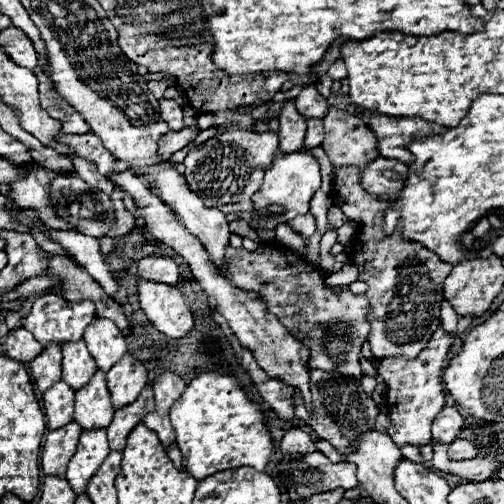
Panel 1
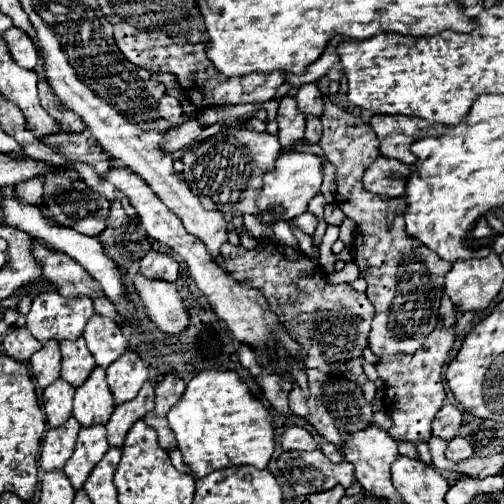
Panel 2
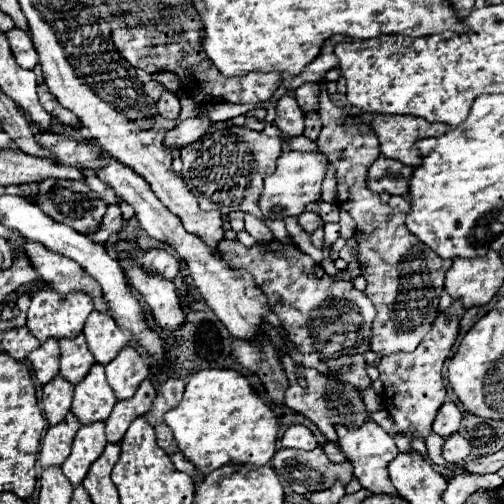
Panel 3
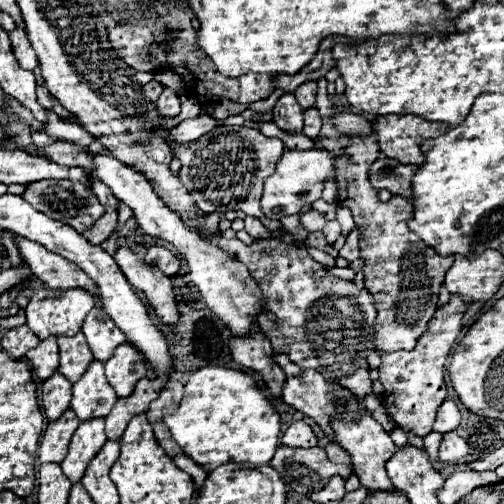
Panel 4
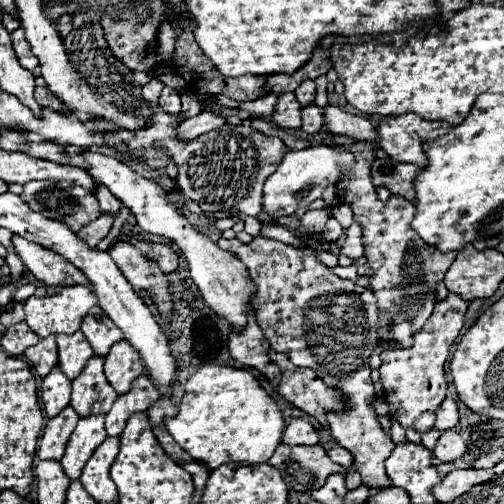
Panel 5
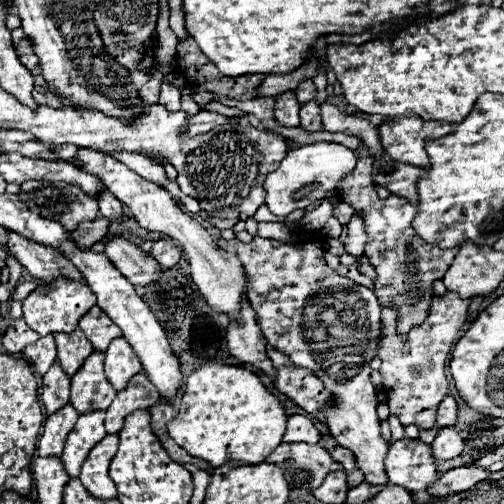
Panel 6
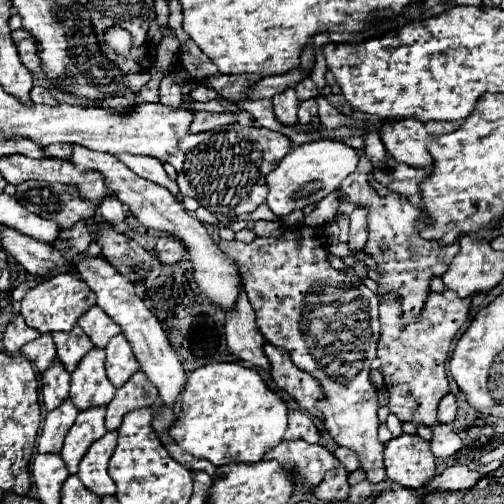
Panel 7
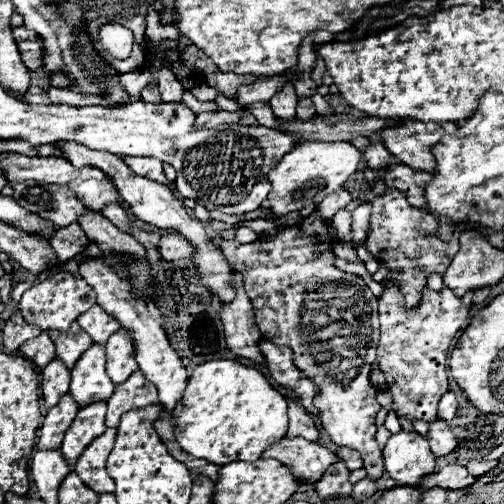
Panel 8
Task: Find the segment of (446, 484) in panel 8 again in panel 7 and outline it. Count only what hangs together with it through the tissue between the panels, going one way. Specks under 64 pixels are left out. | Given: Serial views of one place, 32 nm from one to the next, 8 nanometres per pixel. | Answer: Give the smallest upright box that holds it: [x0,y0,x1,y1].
[426,464,484,492]

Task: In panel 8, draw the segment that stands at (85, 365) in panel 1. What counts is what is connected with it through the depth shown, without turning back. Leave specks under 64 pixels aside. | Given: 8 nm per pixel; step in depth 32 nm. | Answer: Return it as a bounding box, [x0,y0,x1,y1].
[48,322,92,370]

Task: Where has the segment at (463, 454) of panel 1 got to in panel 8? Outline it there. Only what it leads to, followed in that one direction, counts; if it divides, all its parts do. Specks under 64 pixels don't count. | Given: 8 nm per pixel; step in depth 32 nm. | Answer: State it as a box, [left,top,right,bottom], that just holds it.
[430,420,458,456]

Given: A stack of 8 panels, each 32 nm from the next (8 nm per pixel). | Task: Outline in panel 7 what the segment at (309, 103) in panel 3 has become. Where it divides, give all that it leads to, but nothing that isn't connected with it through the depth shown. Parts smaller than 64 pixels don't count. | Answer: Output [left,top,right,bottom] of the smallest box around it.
[294,78,318,102]

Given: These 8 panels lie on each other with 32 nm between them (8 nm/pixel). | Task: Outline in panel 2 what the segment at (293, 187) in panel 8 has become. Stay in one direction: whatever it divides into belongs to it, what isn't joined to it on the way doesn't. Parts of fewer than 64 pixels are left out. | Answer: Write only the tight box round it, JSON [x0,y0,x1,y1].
[256,152,322,226]

